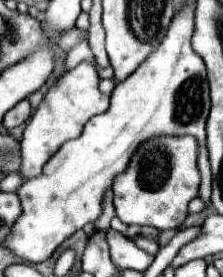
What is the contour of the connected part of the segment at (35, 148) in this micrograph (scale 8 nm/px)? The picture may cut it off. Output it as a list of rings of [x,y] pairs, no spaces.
[[[82,62],[76,68],[68,70],[66,74],[62,74],[54,86],[46,92],[44,100],[40,102],[40,106],[36,108],[34,116],[30,118],[24,136],[20,141],[21,146],[21,173],[27,177],[36,177],[41,174],[43,166],[58,152],[58,148],[72,140],[78,138],[82,134],[84,124],[96,116],[102,114],[108,108],[108,96],[102,94],[98,90],[98,72],[92,64]]]

